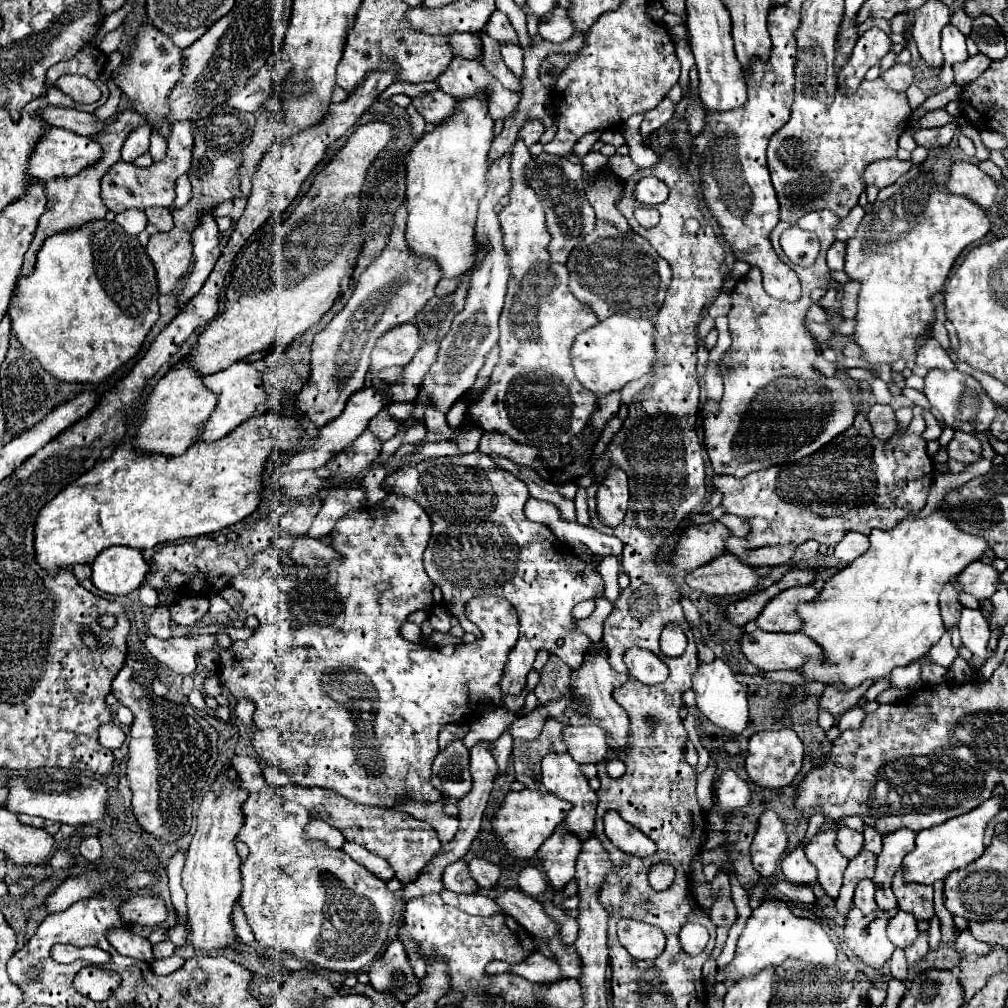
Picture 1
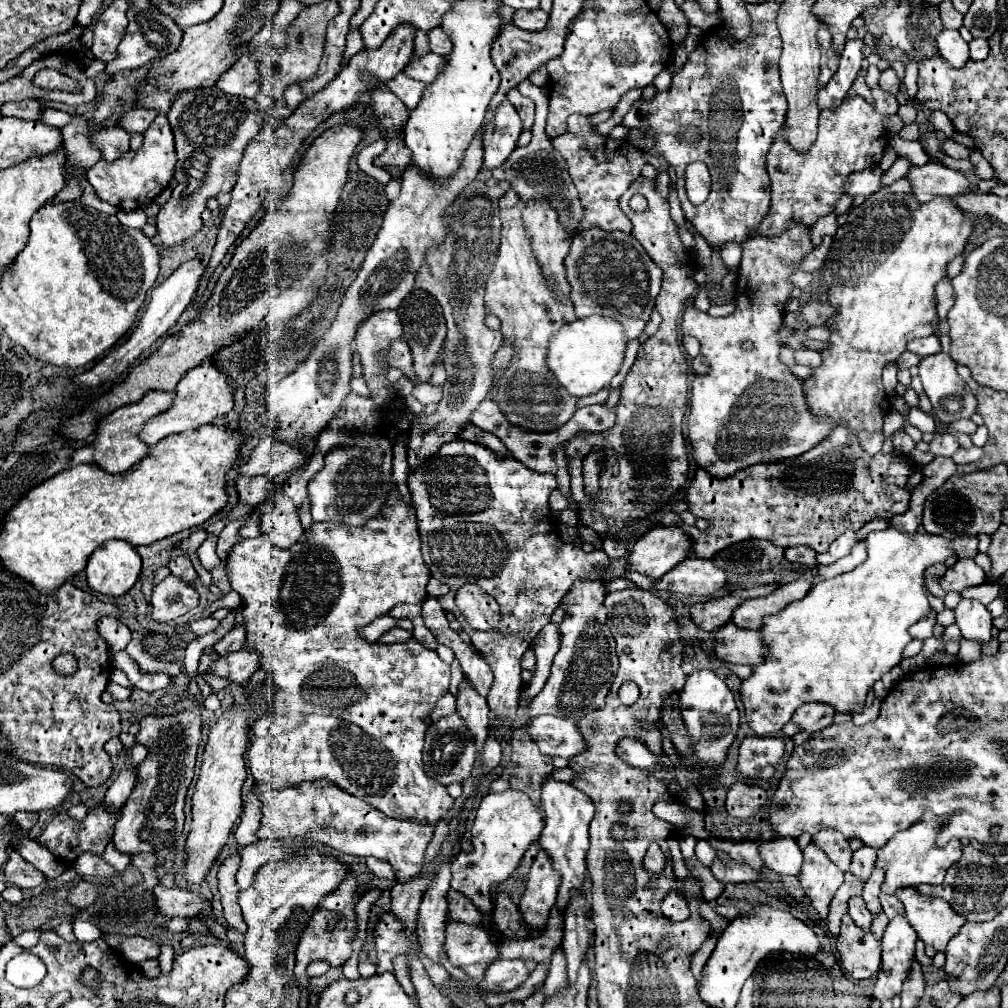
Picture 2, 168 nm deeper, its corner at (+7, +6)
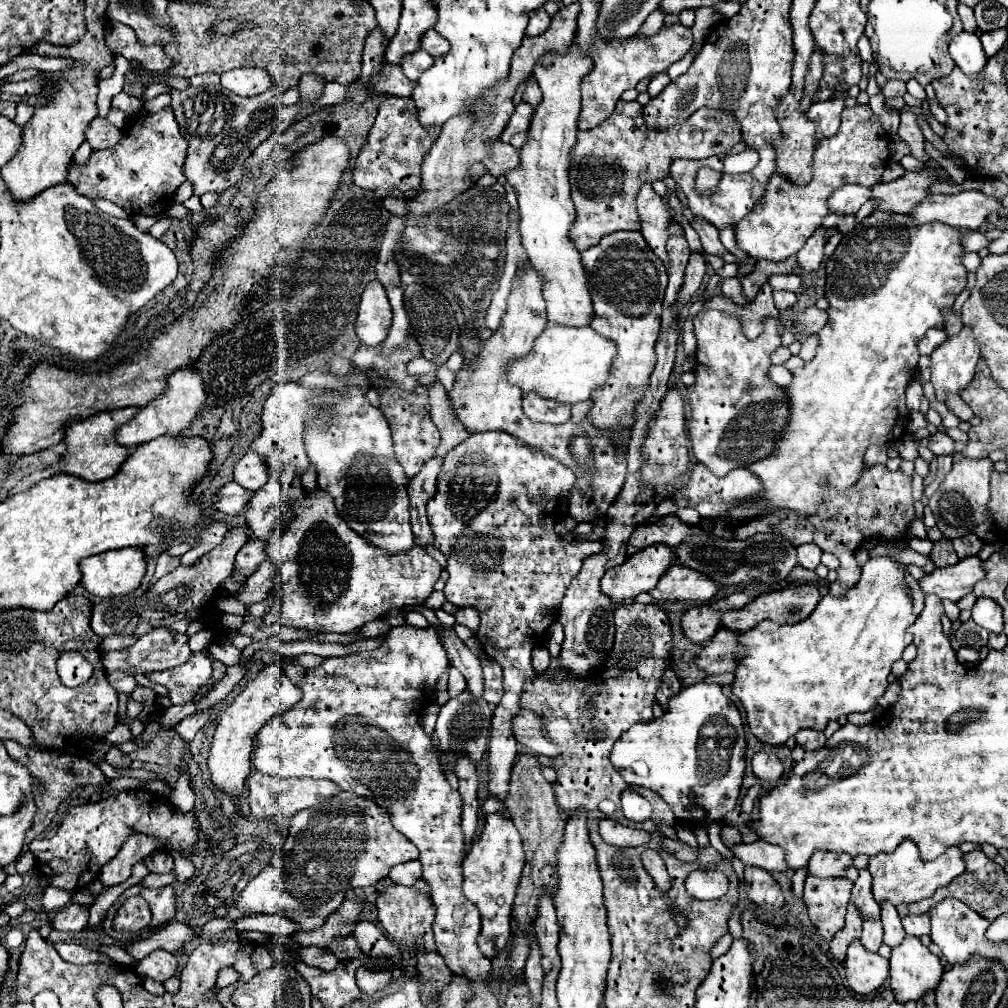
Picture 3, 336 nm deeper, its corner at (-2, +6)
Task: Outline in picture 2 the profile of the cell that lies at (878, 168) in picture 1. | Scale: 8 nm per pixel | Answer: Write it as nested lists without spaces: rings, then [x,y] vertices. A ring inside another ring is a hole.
[[[872,166],[872,168],[862,170],[862,172],[854,172],[844,182],[844,194],[854,198],[854,196],[870,196],[870,194],[878,192],[882,174],[884,172],[878,166]]]

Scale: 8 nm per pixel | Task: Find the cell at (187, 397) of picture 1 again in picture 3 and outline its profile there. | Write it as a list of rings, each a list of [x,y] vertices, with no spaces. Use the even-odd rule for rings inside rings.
[[[121,408],[121,410],[111,410],[111,412],[99,412],[87,420],[73,422],[73,426],[67,428],[67,452],[63,454],[67,458],[67,466],[63,472],[85,478],[89,482],[101,482],[105,478],[111,478],[117,474],[117,468],[127,460],[129,448],[119,444],[115,440],[115,432],[127,424],[133,416],[137,416],[141,408]]]

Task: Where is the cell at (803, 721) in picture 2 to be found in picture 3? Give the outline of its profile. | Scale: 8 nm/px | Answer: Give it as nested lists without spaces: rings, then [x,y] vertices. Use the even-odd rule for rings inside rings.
[[[803,728],[795,734],[797,744],[801,744],[805,750],[817,750],[825,746],[825,734],[821,730],[811,730],[811,728]]]

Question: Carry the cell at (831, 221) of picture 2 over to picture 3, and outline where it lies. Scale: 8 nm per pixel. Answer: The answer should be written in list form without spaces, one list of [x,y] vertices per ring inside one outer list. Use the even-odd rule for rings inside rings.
[[[817,228],[815,234],[805,242],[805,246],[797,252],[797,262],[801,264],[803,270],[811,272],[817,270],[823,258],[823,246],[827,242],[827,228]]]

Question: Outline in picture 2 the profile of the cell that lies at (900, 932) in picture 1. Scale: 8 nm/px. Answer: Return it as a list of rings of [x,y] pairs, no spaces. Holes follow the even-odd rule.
[[[904,916],[890,920],[882,938],[882,970],[874,984],[874,998],[886,1000],[902,992],[902,984],[912,970],[916,932]]]

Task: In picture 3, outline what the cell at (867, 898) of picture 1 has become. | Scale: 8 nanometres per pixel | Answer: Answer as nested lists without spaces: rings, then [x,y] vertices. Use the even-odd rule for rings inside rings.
[[[865,920],[863,922],[863,934],[861,934],[861,942],[865,944],[865,948],[869,948],[869,952],[877,952],[881,942],[883,942],[883,926],[879,920]]]

